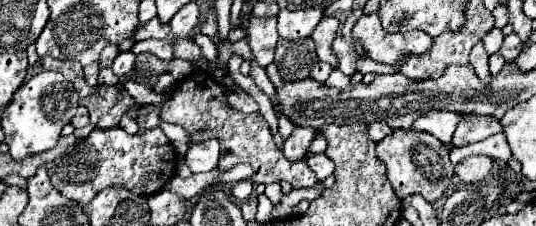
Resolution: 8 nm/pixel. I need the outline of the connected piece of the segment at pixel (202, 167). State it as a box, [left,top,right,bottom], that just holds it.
[186,139,220,173]

